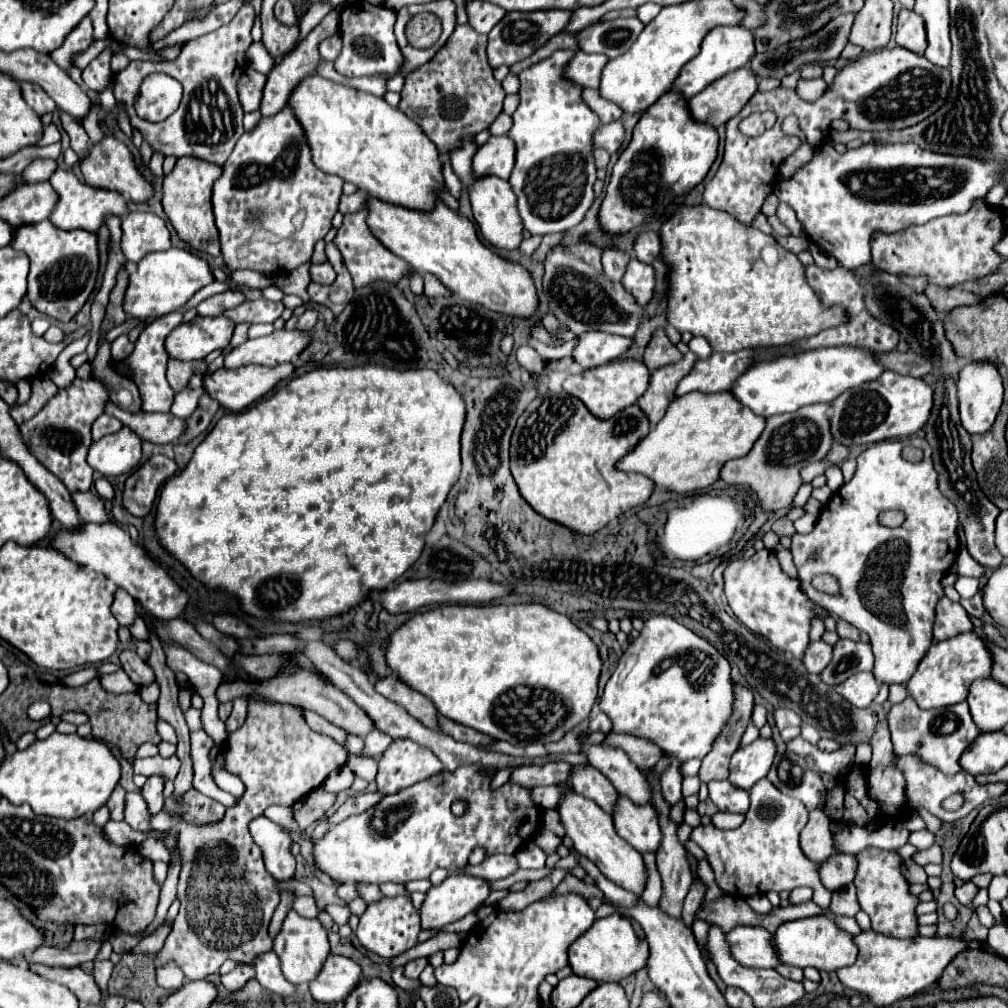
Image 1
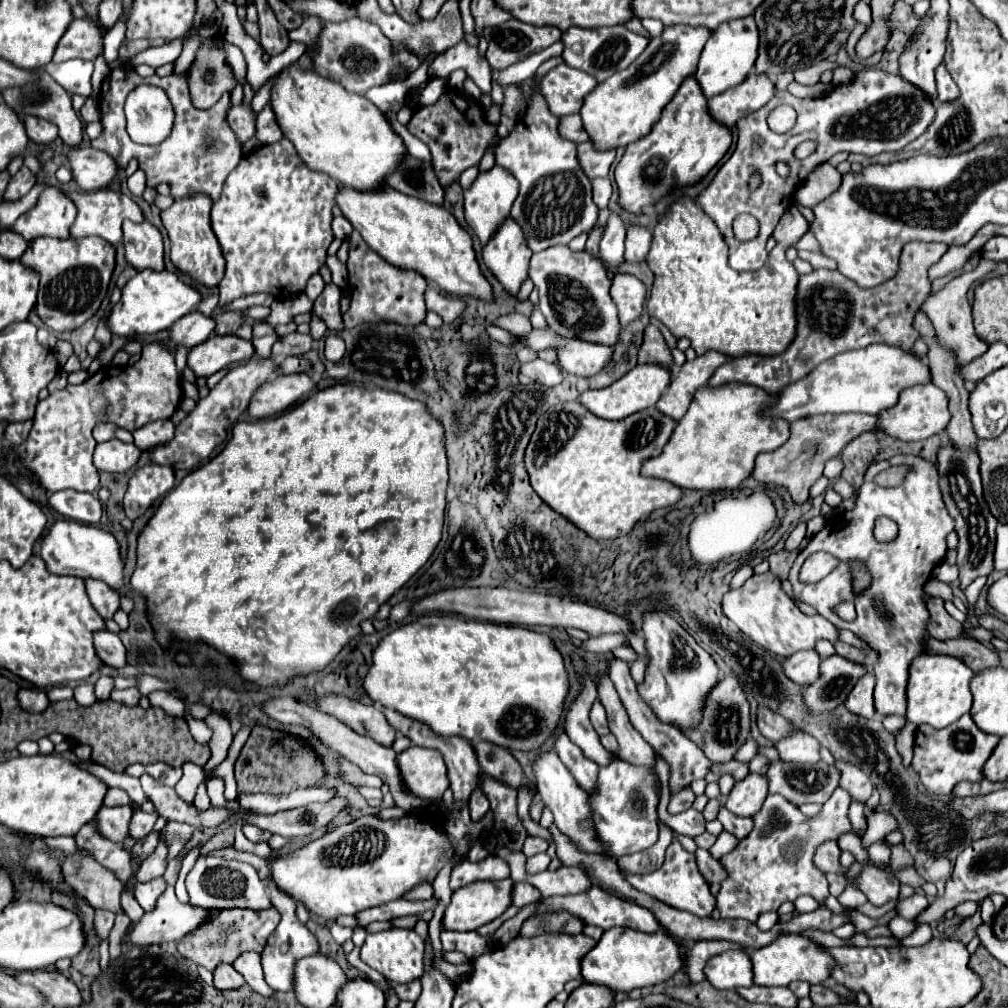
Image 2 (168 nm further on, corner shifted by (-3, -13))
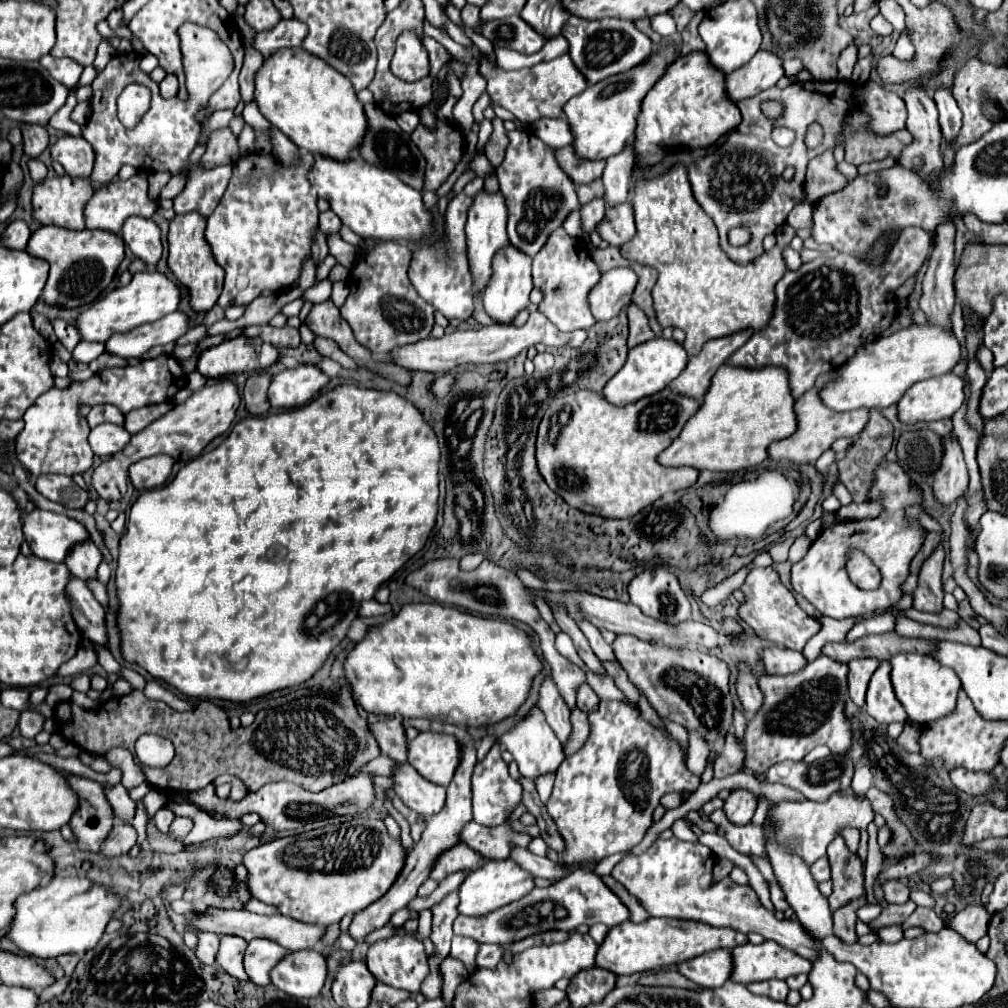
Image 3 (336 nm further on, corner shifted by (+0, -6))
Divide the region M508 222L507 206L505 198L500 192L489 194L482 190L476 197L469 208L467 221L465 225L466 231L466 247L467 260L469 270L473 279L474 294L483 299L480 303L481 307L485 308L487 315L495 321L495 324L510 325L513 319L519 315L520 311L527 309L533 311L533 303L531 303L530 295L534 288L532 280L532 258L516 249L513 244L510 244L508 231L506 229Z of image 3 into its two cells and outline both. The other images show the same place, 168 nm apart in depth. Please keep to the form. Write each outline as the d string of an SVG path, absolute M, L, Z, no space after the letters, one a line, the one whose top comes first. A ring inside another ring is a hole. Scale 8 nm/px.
M482 190L474 197L474 201L468 211L465 231L467 260L474 282L474 294L476 296L481 296L485 292L490 277L493 276L493 260L496 253L500 249L504 249L505 246L510 245L508 231L506 229L507 222L507 206L505 205L505 198L500 192L489 194L489 192Z
M510 244L496 253L493 260L493 276L490 277L485 292L480 296L480 299L483 299L483 303L480 305L485 308L485 312L495 321L495 324L510 325L520 311L535 309L533 303L529 301L529 293L533 288L532 258Z

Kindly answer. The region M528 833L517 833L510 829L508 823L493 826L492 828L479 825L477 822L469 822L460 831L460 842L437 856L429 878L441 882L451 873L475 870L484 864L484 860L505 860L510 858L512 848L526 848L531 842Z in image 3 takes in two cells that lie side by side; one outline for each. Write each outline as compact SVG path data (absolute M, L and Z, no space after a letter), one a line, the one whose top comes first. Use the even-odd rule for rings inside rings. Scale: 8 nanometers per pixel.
M469 822L460 831L460 842L476 850L486 860L505 860L510 858L512 848L526 848L531 842L528 833L517 833L508 823L492 828Z
M458 842L437 856L429 878L441 882L451 873L475 870L484 864L484 857L476 850Z

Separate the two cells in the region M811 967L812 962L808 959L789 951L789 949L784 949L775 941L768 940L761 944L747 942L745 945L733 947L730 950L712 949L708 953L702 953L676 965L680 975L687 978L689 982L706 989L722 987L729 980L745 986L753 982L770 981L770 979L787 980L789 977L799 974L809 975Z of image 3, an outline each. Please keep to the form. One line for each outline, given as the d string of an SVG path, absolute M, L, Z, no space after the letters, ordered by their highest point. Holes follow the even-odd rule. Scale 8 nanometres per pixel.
M775 941L761 944L747 942L730 949L733 956L730 981L748 985L770 979L787 980L789 977L808 974L812 962L801 955L784 949Z
M712 949L676 965L680 975L701 988L715 989L730 980L733 956L729 949Z

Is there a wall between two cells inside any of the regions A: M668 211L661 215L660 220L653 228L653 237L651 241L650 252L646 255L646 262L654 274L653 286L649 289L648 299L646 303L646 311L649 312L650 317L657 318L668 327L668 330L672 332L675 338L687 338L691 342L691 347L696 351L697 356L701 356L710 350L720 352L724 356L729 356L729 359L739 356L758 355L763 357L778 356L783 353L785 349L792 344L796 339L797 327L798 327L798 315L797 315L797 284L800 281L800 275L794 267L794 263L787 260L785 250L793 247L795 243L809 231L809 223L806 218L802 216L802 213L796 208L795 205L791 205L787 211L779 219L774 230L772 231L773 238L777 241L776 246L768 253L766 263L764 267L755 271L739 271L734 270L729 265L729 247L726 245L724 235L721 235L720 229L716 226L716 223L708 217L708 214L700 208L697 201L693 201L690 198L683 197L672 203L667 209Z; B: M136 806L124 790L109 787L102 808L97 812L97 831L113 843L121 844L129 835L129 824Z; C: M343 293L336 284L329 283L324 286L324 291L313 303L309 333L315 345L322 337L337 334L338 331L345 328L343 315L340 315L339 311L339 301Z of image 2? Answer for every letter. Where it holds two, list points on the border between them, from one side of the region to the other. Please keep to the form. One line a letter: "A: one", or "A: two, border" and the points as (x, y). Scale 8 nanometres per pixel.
A: one
B: two, border (132, 804), (115, 805), (113, 807), (103, 805)
C: two, border (312, 311), (326, 324), (329, 333)

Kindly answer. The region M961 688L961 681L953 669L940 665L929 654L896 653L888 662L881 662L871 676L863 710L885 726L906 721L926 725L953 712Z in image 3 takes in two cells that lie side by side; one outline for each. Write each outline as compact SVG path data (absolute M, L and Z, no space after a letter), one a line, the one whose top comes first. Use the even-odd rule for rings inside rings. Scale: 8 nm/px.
M896 653L888 663L891 667L889 675L893 691L911 723L926 725L930 721L950 715L956 708L962 685L953 669L940 665L929 654L920 653Z
M881 662L873 673L866 692L866 705L863 708L864 712L873 717L873 720L885 726L908 721L907 712L893 691L890 669L890 663Z

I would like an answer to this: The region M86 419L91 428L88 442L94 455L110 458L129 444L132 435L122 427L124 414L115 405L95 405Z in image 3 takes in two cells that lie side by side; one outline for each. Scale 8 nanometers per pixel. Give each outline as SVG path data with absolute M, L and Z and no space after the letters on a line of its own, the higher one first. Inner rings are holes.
M98 404L90 409L86 419L90 428L96 427L101 423L123 425L124 414L115 405Z
M101 423L91 428L88 442L94 455L110 458L129 444L131 436L122 425Z

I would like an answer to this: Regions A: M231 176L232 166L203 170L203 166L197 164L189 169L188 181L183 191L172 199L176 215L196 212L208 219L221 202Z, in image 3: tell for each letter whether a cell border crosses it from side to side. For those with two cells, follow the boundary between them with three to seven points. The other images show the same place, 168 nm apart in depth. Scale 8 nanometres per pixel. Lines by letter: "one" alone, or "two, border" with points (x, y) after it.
A: one

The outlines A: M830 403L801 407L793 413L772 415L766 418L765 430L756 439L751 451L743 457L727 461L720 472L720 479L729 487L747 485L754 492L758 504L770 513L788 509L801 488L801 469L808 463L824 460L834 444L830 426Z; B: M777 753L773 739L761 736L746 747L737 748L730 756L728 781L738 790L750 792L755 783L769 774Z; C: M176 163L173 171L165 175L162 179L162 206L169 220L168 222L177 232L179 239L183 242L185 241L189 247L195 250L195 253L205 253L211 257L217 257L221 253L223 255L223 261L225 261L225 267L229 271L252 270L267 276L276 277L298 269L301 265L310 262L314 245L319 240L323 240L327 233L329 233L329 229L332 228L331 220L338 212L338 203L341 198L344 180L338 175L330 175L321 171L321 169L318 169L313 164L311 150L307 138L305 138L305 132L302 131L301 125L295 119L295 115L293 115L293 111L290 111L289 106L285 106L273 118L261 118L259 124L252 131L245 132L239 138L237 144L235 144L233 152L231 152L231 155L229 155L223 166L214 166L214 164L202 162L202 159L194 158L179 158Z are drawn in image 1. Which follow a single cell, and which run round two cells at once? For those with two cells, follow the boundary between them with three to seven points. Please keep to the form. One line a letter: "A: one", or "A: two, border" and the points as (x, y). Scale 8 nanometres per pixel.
A: one
B: one
C: two, border (222, 166), (221, 173), (214, 181), (209, 196), (213, 221), (219, 236), (220, 252)

